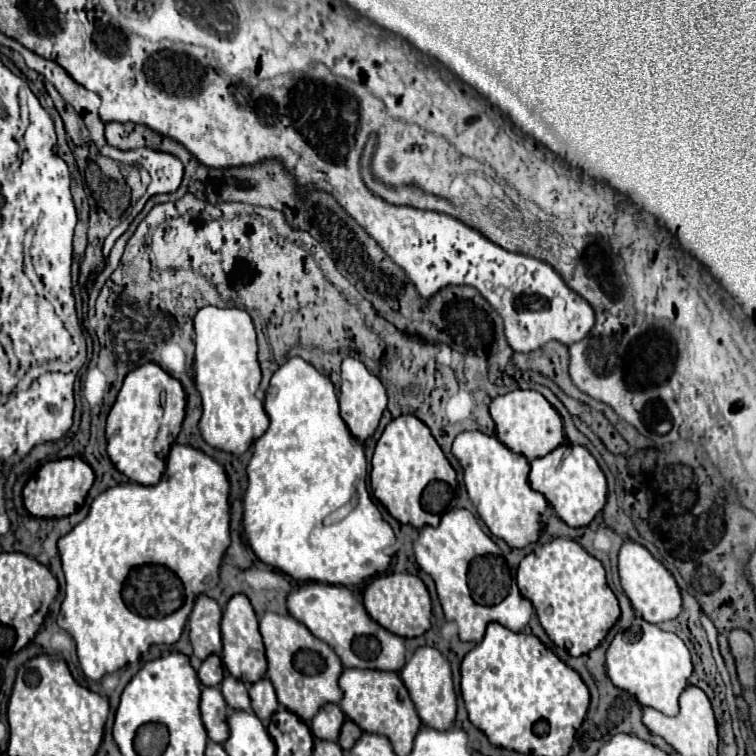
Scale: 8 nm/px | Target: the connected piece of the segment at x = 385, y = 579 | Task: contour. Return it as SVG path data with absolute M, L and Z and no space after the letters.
M406 572L380 574L366 584L362 598L370 618L396 636L414 638L414 636L422 636L430 628L430 616L432 616L430 594L424 582L414 574L406 574Z

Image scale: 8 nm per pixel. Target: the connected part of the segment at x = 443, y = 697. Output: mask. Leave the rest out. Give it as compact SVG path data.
M420 646L412 658L400 670L400 678L410 692L410 698L416 706L416 712L422 724L438 730L448 730L456 718L456 694L452 686L452 672L448 660L432 646Z

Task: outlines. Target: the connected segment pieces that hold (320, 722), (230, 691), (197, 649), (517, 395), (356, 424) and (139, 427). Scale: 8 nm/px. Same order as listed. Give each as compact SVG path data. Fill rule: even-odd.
M324 704L312 718L312 734L322 740L338 740L340 728L344 724L344 714L338 704Z
M226 674L222 684L220 684L220 690L222 690L222 696L226 700L226 704L234 710L244 710L244 712L250 712L250 696L248 696L248 688L234 676Z
M200 596L190 614L190 642L194 646L194 654L200 660L206 660L210 654L220 654L222 636L220 636L220 620L222 610L216 600L208 596Z
M514 390L514 392L508 392L504 396L496 396L490 402L490 416L496 424L498 440L508 450L512 450L514 454L522 454L528 460L546 456L556 446L560 446L562 440L564 440L560 414L536 390Z
M344 358L342 360L342 388L340 388L340 416L350 428L352 436L362 442L370 438L376 432L384 410L386 410L386 388L378 380L378 376L370 374L360 360ZM356 364L362 368L356 368Z
M148 362L128 372L106 418L106 452L112 464L132 482L144 486L156 484L164 474L162 448L166 456L180 432L184 408L186 394L182 384L166 374L158 364Z

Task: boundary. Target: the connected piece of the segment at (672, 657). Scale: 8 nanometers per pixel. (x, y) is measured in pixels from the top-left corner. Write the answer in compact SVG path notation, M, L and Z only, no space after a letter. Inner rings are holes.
M638 616L628 630L618 632L610 642L606 650L606 672L616 688L630 692L642 706L676 716L678 698L692 674L692 660L686 644L674 632L664 632Z

